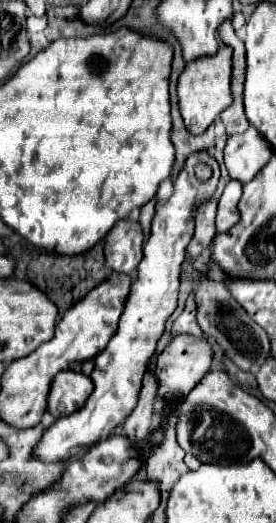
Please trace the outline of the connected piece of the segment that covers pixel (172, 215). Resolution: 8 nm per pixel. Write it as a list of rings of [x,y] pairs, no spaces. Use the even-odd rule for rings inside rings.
[[[207,149],[195,151],[183,163],[181,173],[173,181],[173,195],[167,201],[157,201],[155,215],[151,223],[151,235],[143,247],[143,261],[139,263],[137,281],[131,285],[131,293],[125,303],[125,311],[119,319],[119,329],[113,339],[107,343],[105,351],[95,357],[95,369],[91,379],[95,383],[93,393],[87,403],[73,415],[65,419],[57,419],[43,435],[37,445],[35,455],[43,461],[59,461],[73,459],[81,451],[89,449],[93,443],[107,439],[113,429],[125,421],[133,403],[137,403],[137,391],[141,389],[141,375],[145,373],[147,361],[155,353],[157,341],[163,335],[165,321],[177,307],[177,289],[179,289],[179,269],[185,259],[185,249],[195,231],[195,215],[197,209],[215,193],[219,181],[219,163]],[[195,163],[207,163],[213,167],[213,177],[207,183],[195,179],[193,167]]]

